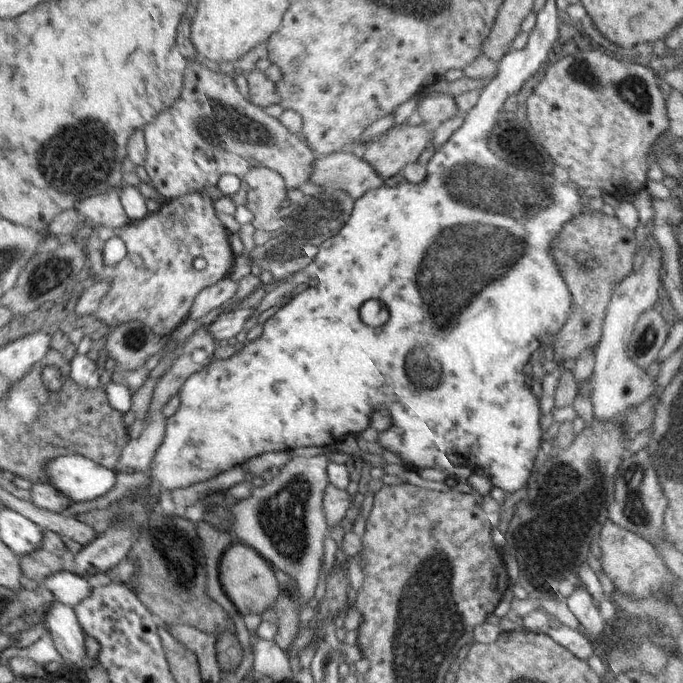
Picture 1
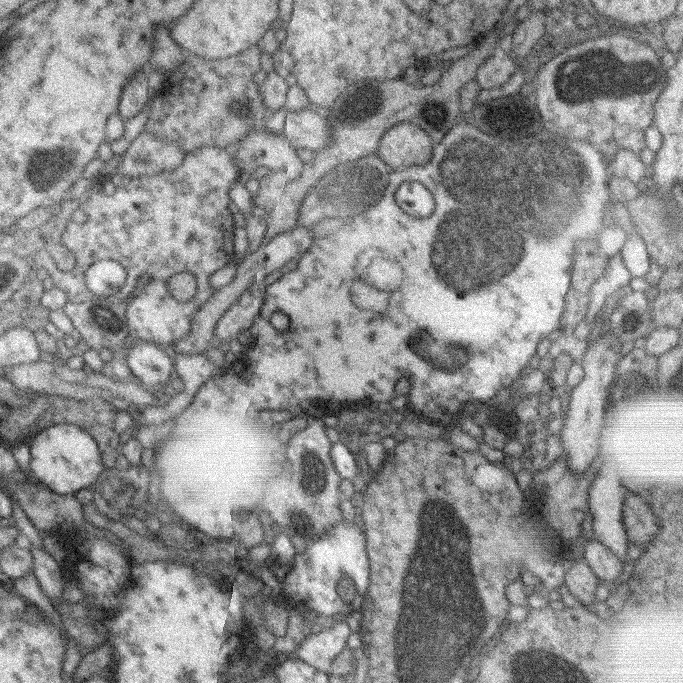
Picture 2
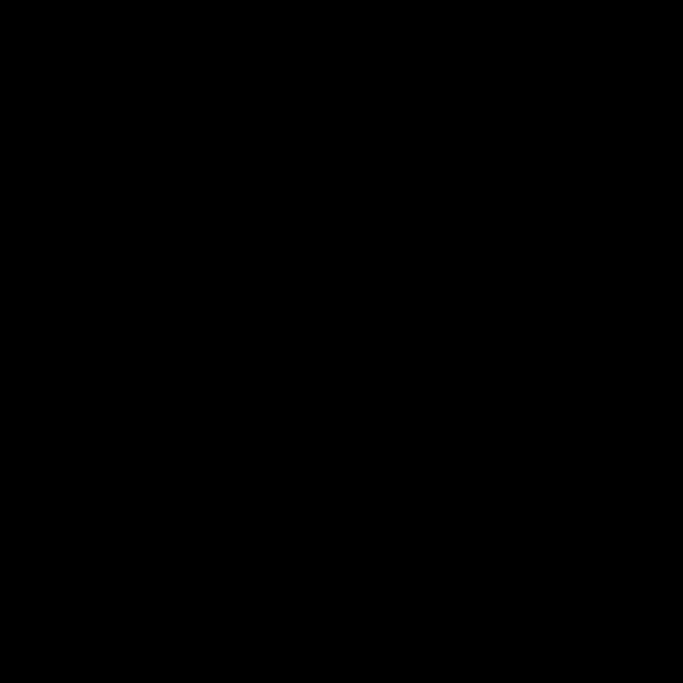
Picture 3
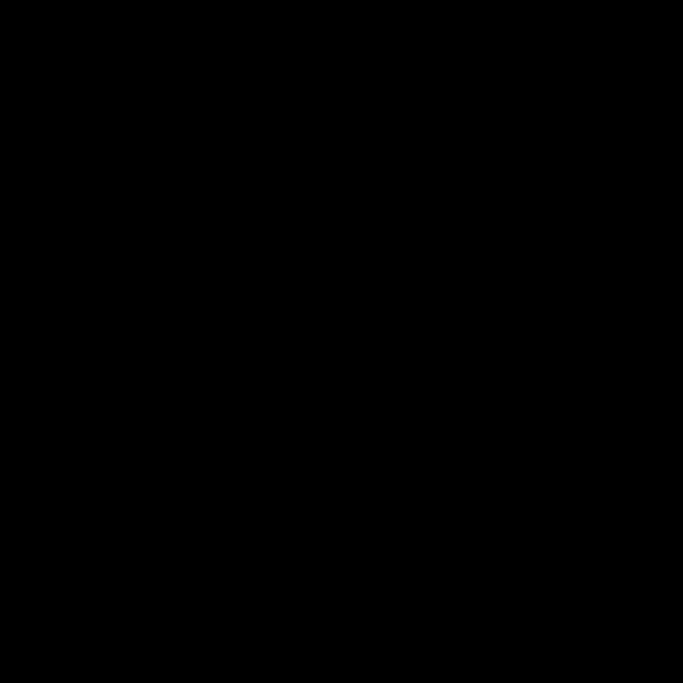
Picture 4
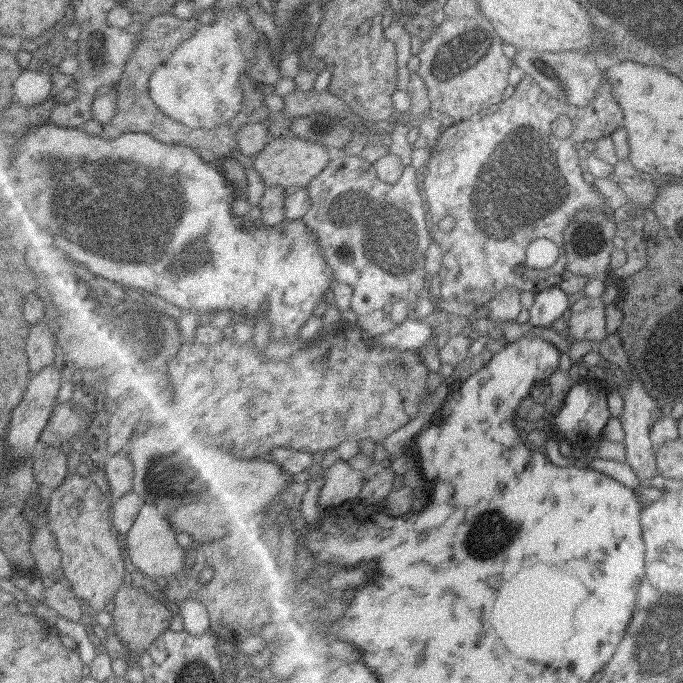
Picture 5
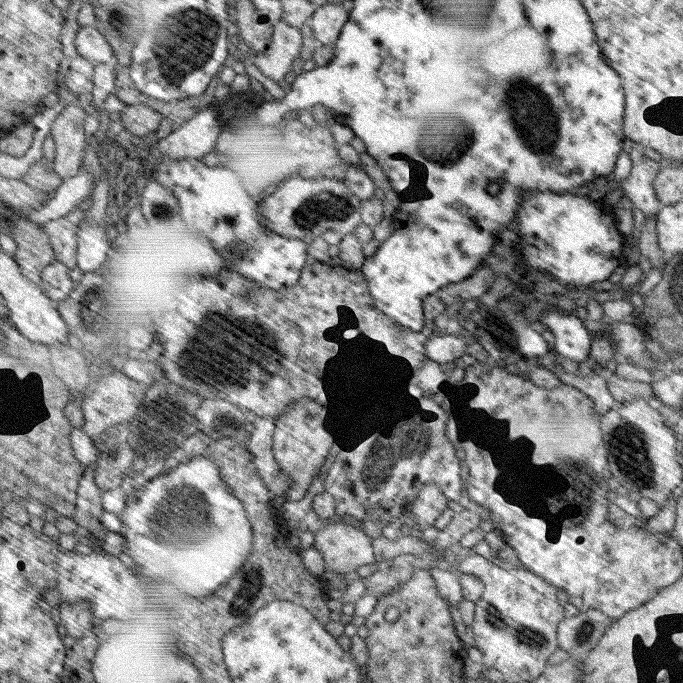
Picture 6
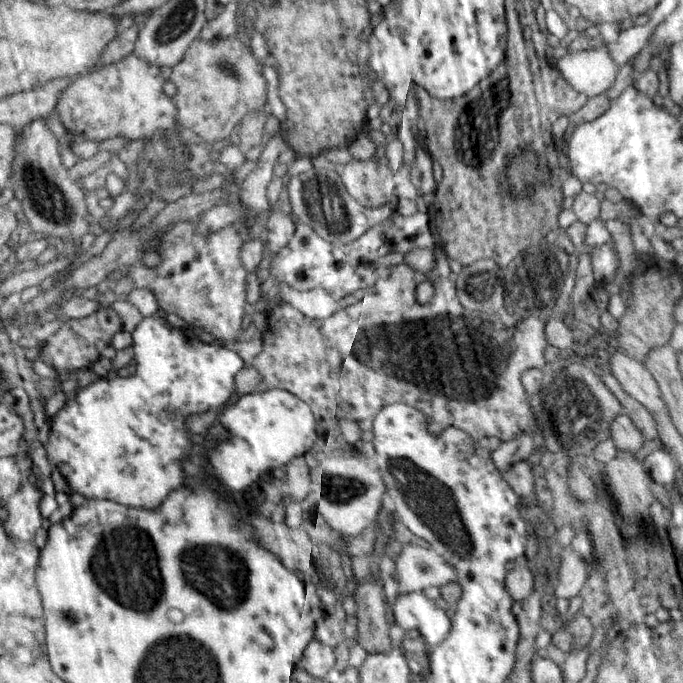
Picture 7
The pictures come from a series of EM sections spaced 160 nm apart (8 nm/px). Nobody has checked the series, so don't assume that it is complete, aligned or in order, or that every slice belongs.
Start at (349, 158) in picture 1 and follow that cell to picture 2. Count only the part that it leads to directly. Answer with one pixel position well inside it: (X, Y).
(302, 130)

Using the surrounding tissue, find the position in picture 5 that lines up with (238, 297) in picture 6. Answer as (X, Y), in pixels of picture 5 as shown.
(232, 419)

